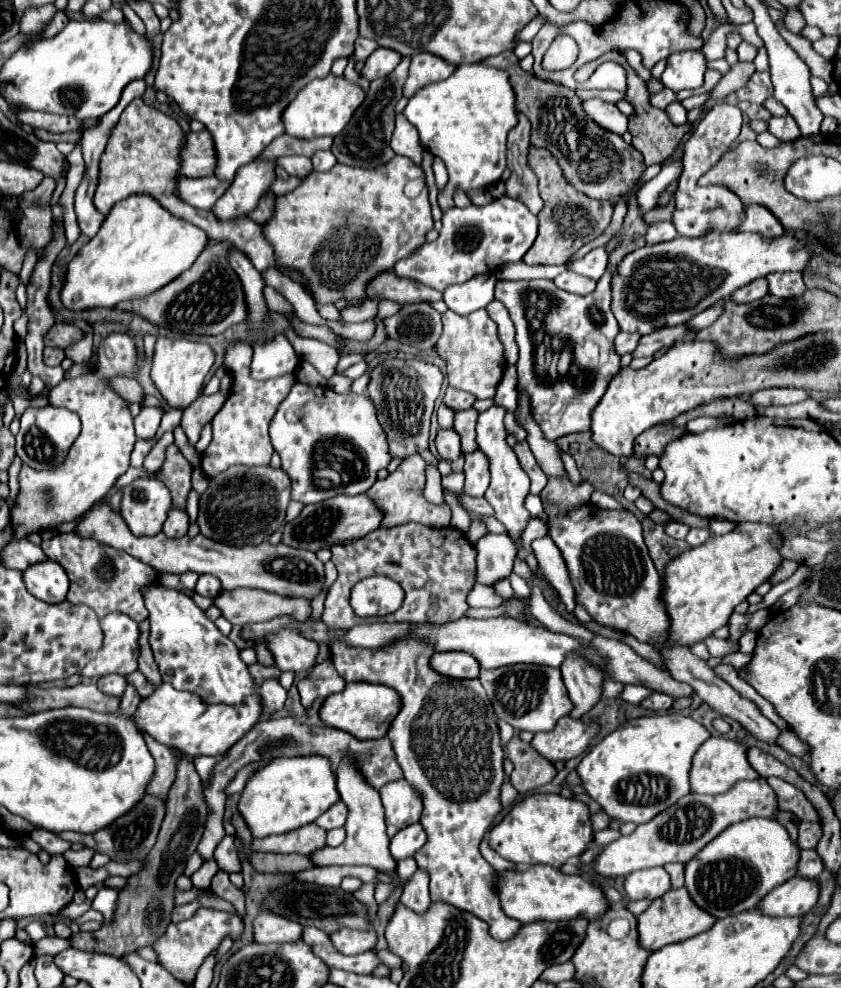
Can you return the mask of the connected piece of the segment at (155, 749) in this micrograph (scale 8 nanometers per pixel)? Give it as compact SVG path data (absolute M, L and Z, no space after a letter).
M144 735L144 739L148 743L148 749L150 749L152 757L156 759L156 777L152 779L152 785L148 789L154 797L160 797L162 801L168 801L168 791L174 785L180 757L176 757L176 753L172 749L168 749L166 745L158 745L156 741L148 739L146 735Z

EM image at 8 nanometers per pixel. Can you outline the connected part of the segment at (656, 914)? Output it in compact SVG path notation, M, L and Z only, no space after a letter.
M670 889L662 897L654 899L654 903L642 915L638 915L638 943L640 943L642 949L656 951L656 949L660 949L664 945L678 943L678 941L690 939L690 937L694 937L698 933L704 933L714 923L716 923L716 919L712 915L700 911L696 907L696 903L688 897L686 889Z

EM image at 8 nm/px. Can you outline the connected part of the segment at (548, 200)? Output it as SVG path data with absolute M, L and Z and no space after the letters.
M530 145L528 151L528 167L536 173L538 177L538 187L540 187L540 197L544 201L544 209L538 213L540 221L540 233L536 237L536 245L528 251L524 261L528 265L564 265L580 247L596 239L606 231L606 227L612 221L614 205L606 199L592 199L586 193L576 191L568 179L564 177L560 165L556 159L546 159L544 171L536 171L536 147Z

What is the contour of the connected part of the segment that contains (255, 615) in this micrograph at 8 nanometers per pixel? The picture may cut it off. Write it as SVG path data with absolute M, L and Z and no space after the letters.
M232 589L222 591L214 605L222 611L222 617L232 625L248 625L258 621L268 621L278 615L294 615L298 621L310 615L310 601L276 597L274 593L260 589Z

